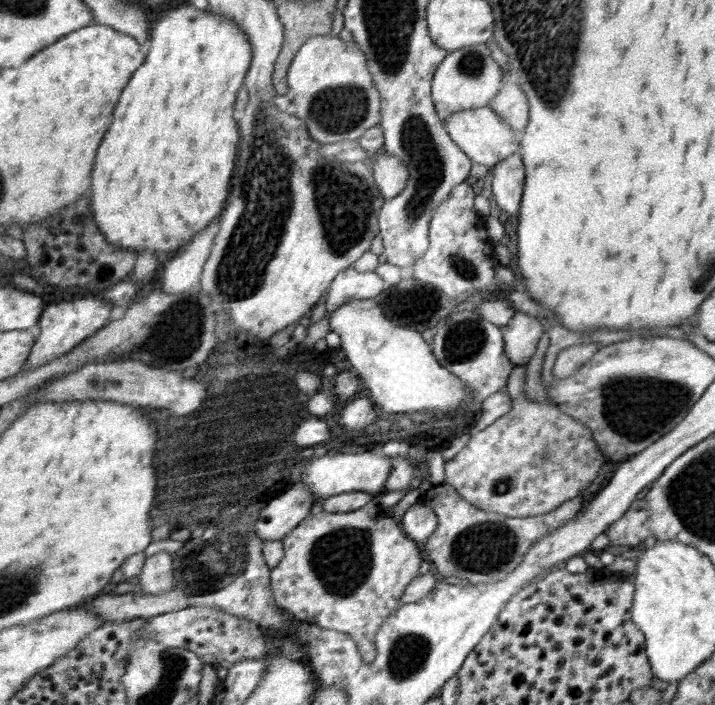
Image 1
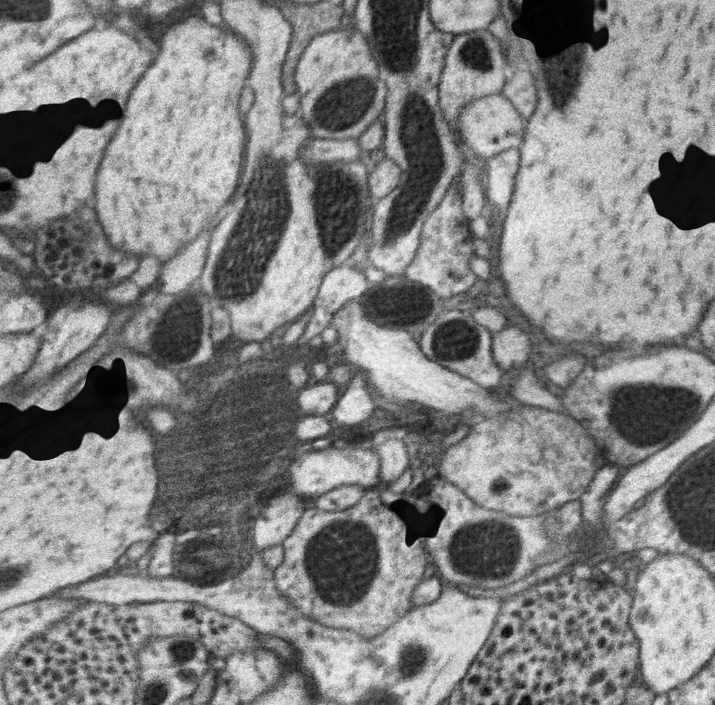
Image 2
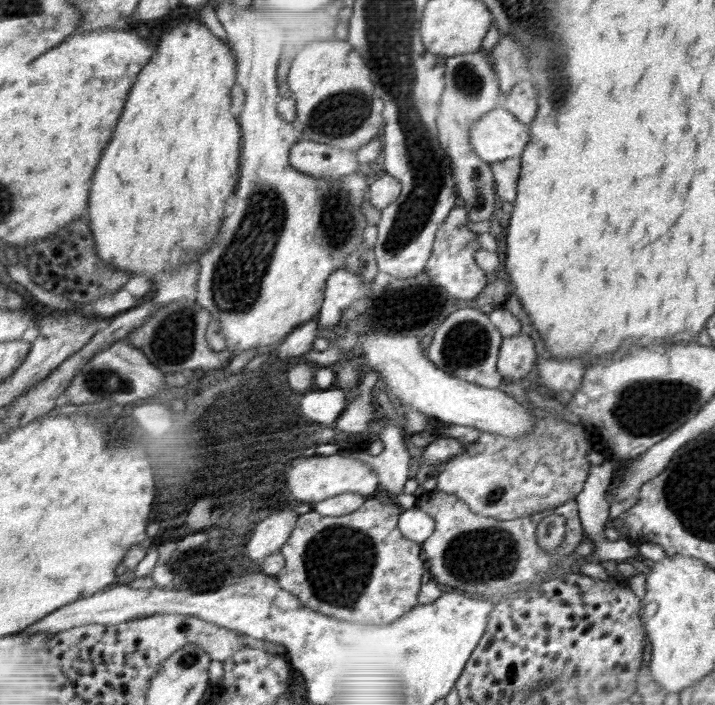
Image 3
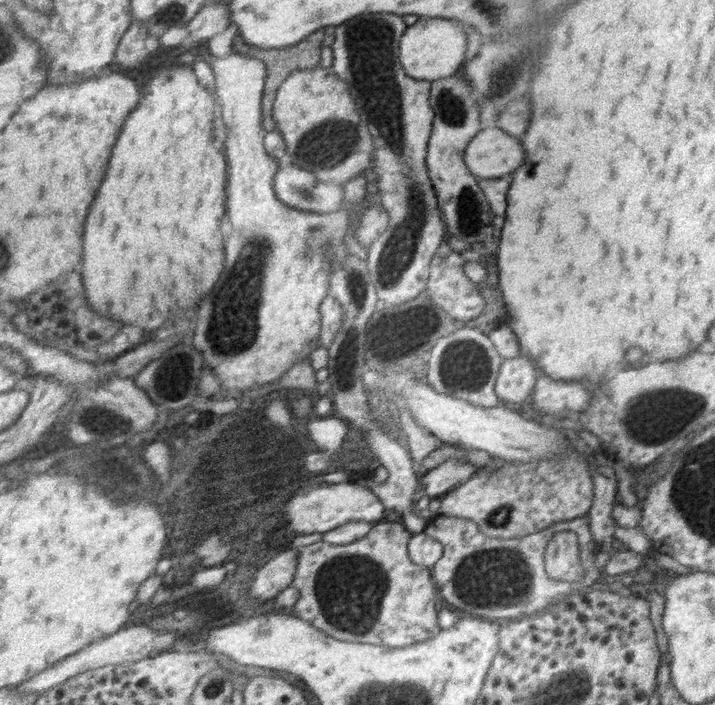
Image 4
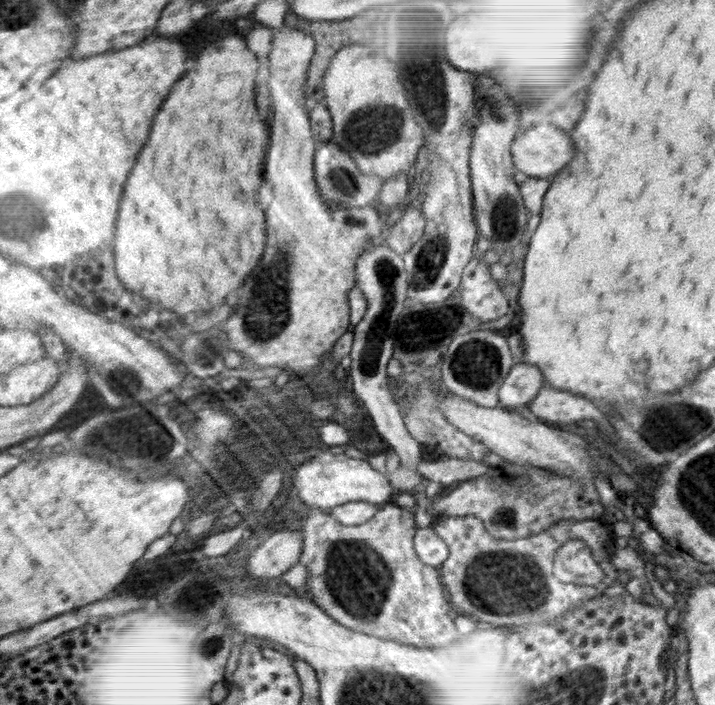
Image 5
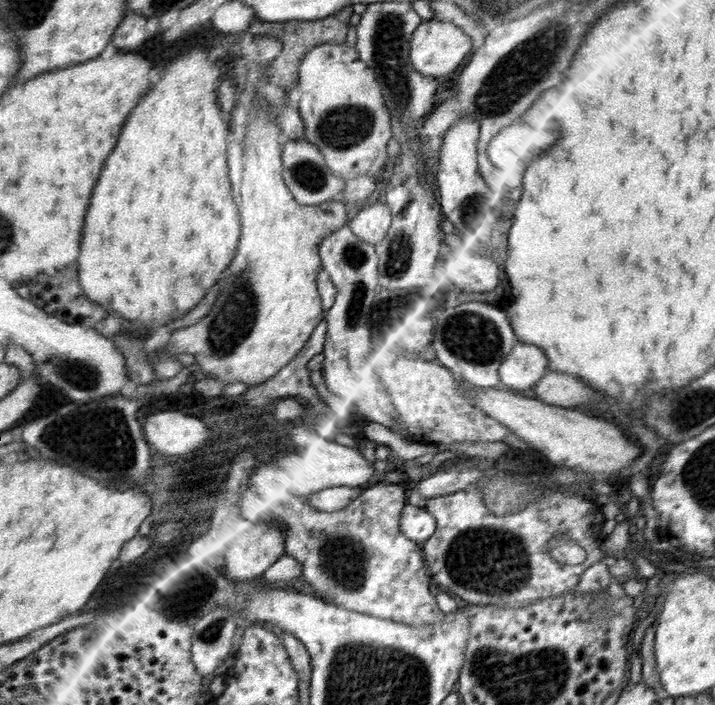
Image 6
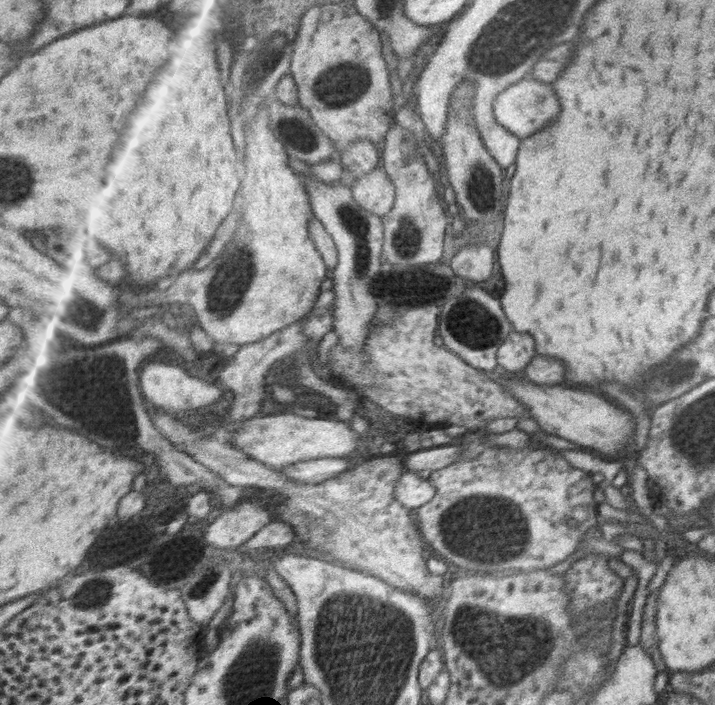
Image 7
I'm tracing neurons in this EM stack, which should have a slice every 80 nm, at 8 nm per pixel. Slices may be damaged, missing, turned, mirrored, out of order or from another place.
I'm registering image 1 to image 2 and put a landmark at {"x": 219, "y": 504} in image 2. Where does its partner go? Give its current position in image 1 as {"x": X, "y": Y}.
{"x": 219, "y": 506}

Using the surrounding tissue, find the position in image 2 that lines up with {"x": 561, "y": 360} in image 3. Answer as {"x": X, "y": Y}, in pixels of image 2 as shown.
{"x": 557, "y": 362}

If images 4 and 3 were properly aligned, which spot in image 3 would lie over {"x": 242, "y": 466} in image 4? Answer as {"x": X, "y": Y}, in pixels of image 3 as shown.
{"x": 237, "y": 433}

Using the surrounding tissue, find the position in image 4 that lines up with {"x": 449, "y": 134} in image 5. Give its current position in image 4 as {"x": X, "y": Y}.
{"x": 406, "y": 143}

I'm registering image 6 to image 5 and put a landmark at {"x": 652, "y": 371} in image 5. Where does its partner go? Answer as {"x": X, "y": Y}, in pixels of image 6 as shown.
{"x": 664, "y": 349}

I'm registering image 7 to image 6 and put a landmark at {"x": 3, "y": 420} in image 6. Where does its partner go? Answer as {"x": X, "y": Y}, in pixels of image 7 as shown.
{"x": 3, "y": 381}

